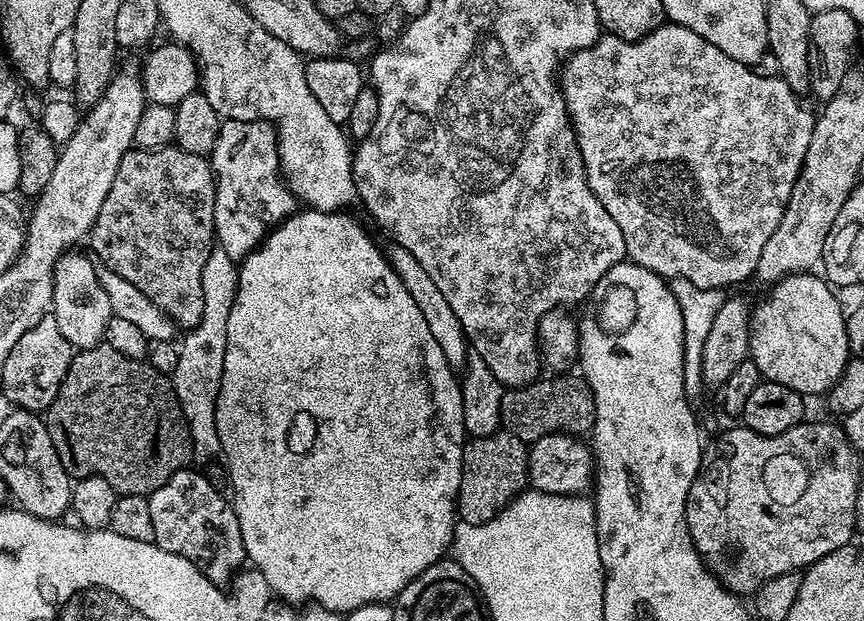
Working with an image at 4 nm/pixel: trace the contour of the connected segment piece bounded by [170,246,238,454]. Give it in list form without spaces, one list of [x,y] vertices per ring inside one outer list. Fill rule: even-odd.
[[[219,246],[213,247],[210,258],[206,258],[206,270],[202,272],[202,290],[204,291],[204,314],[198,327],[191,329],[179,345],[180,357],[177,369],[170,375],[174,390],[180,399],[188,428],[192,431],[192,443],[204,452],[220,452],[220,439],[216,425],[216,403],[222,382],[224,355],[226,354],[226,322],[236,302],[238,283],[237,261],[226,254]]]

